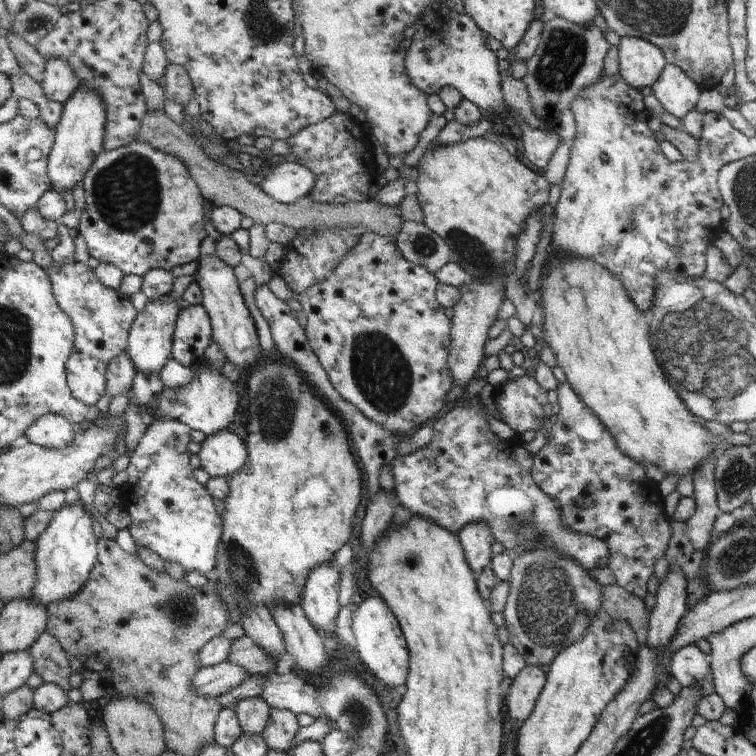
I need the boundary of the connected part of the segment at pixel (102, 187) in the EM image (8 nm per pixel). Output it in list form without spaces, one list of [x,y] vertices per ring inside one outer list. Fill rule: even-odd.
[[[133,141],[131,144],[127,144],[127,146],[122,146],[112,151],[104,150],[95,159],[90,171],[84,176],[83,184],[86,190],[86,205],[83,208],[80,224],[77,229],[87,244],[90,258],[94,257],[101,263],[118,266],[126,275],[141,275],[142,277],[153,269],[170,271],[175,266],[183,266],[183,264],[189,264],[189,262],[193,263],[199,260],[201,256],[201,242],[207,236],[207,230],[203,228],[205,226],[205,208],[203,208],[203,204],[207,200],[203,196],[202,189],[199,188],[199,185],[190,173],[190,168],[179,157],[156,149],[153,145],[145,141]]]

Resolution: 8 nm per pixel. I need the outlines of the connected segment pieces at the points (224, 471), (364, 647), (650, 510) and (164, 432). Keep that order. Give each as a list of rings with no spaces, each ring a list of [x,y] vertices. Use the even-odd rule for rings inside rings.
[[[223,430],[200,443],[201,467],[211,477],[228,477],[248,463],[250,453],[245,442],[233,432]]]
[[[380,595],[359,601],[351,628],[356,638],[358,656],[385,684],[397,688],[410,678],[410,648],[398,617]]]
[[[562,382],[557,387],[557,403],[559,412],[555,423],[552,424],[550,438],[532,455],[533,479],[551,500],[558,505],[560,523],[569,531],[579,535],[589,535],[603,539],[608,550],[607,567],[615,577],[615,584],[634,594],[638,599],[645,596],[645,584],[653,574],[653,564],[661,555],[665,554],[670,539],[668,518],[663,511],[662,497],[657,490],[657,484],[645,476],[645,467],[631,457],[624,455],[616,447],[614,438],[604,428],[599,419],[583,404],[582,400],[571,390],[571,387]],[[561,436],[571,436],[569,453],[562,452]]]
[[[161,418],[147,426],[127,466],[126,472],[129,477],[120,488],[124,495],[121,504],[131,516],[132,523],[128,527],[135,546],[145,546],[158,553],[163,560],[181,564],[185,574],[198,570],[211,578],[211,581],[216,572],[218,548],[222,542],[225,524],[223,516],[217,514],[212,494],[206,485],[201,486],[193,476],[193,466],[189,462],[191,453],[187,450],[191,442],[191,429],[179,419]]]

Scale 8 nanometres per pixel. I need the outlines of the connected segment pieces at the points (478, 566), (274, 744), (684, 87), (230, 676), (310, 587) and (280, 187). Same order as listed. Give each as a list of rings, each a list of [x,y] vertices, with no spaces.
[[[476,522],[468,524],[458,532],[466,552],[466,559],[470,567],[475,571],[484,571],[490,566],[493,554],[491,546],[494,542],[494,532],[487,523]]]
[[[271,709],[270,719],[266,729],[262,732],[269,750],[285,751],[291,748],[293,738],[299,732],[298,716],[289,709]]]
[[[665,63],[659,76],[650,84],[648,92],[669,114],[680,120],[696,106],[701,89],[678,66]]]
[[[225,661],[203,667],[194,677],[194,685],[200,693],[220,697],[249,678],[246,668],[233,661]]]
[[[335,561],[316,566],[310,573],[304,588],[301,606],[321,636],[337,636],[335,620],[339,616],[340,582],[342,569]]]
[[[297,160],[283,161],[270,166],[270,171],[263,177],[260,187],[275,200],[291,204],[298,198],[310,194],[316,178],[313,172]]]

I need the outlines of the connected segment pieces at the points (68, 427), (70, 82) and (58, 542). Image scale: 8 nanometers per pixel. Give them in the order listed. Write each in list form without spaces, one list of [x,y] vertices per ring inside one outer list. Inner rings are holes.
[[[47,413],[37,419],[26,432],[26,441],[52,449],[61,448],[74,441],[76,430],[67,417]]]
[[[52,56],[46,60],[46,75],[42,85],[53,100],[65,104],[81,86],[81,79],[69,62]]]
[[[81,500],[65,503],[59,510],[51,513],[50,523],[35,542],[37,544],[36,562],[38,564],[38,583],[34,588],[35,600],[47,606],[58,600],[75,596],[91,578],[98,560],[98,538],[95,538],[93,524],[95,518]]]

